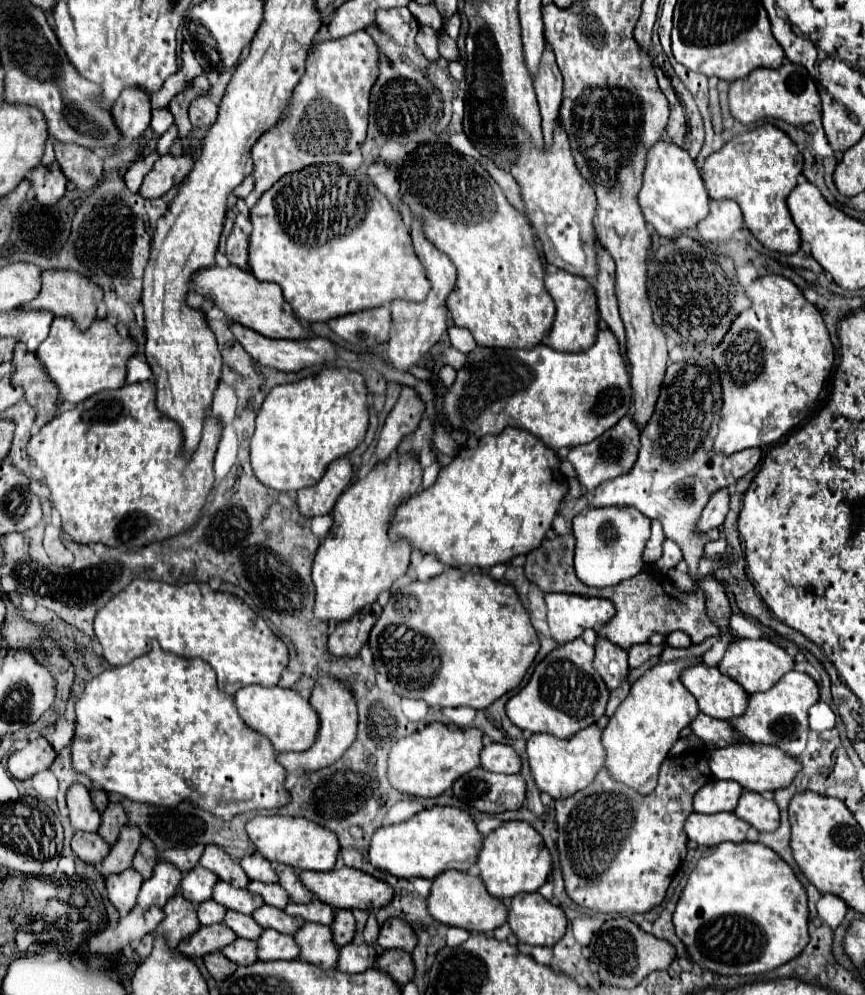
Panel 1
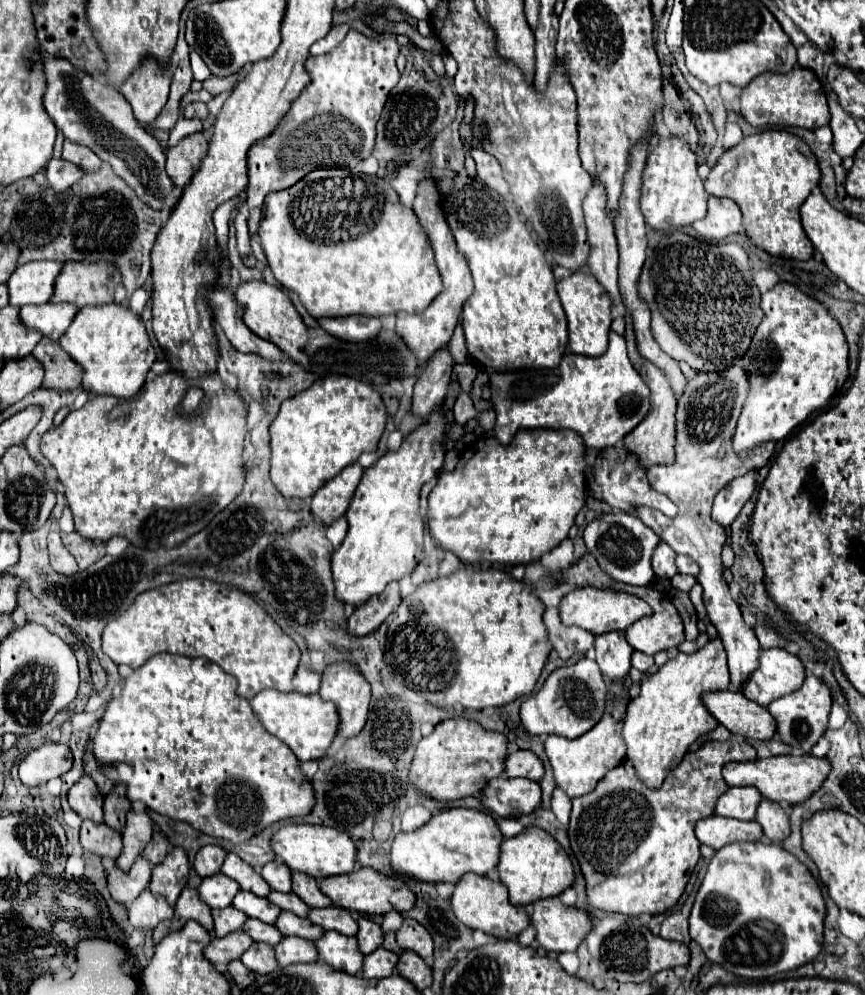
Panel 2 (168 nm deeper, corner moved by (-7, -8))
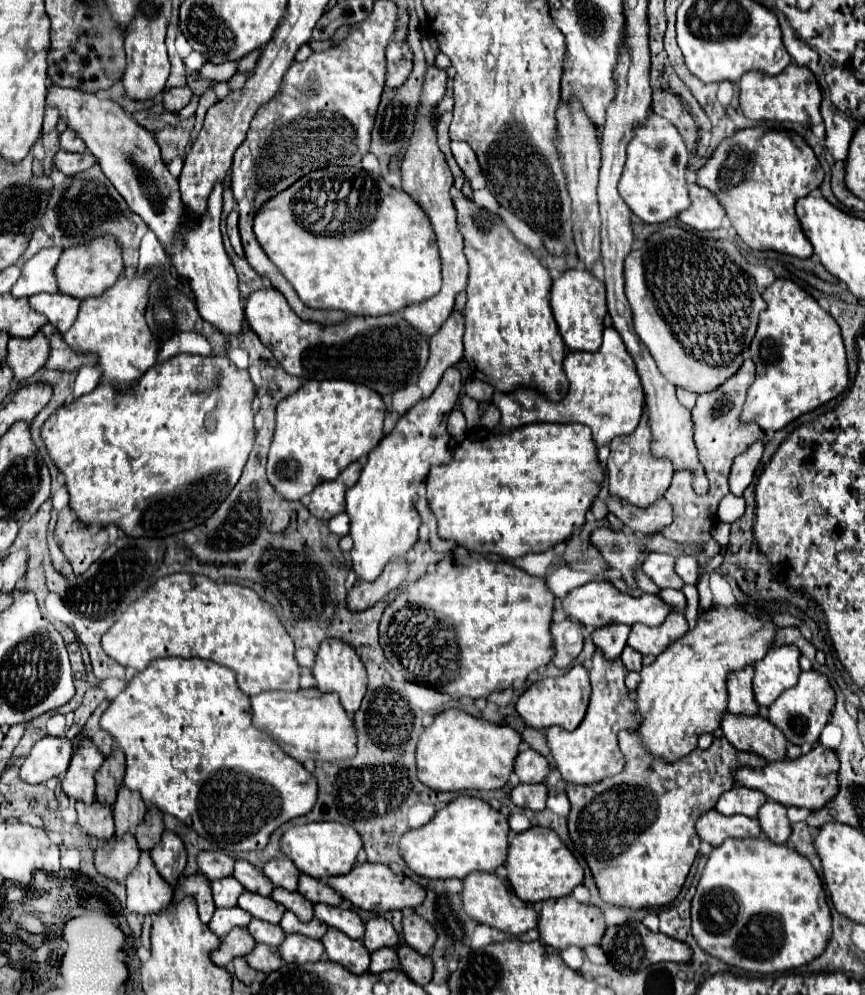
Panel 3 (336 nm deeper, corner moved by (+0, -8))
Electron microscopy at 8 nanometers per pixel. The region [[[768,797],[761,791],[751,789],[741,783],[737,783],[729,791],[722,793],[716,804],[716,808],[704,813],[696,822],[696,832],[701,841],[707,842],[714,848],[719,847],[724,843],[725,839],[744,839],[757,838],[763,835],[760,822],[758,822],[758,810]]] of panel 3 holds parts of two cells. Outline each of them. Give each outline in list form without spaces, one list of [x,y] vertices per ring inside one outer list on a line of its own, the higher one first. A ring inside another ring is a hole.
[[[737,783],[729,791],[722,793],[716,804],[716,811],[722,815],[746,815],[746,817],[757,818],[758,810],[768,797],[761,791],[751,789],[741,783]]]
[[[716,809],[698,818],[696,832],[701,841],[709,843],[714,848],[722,845],[725,839],[757,838],[763,835],[757,818],[741,814],[726,816]]]

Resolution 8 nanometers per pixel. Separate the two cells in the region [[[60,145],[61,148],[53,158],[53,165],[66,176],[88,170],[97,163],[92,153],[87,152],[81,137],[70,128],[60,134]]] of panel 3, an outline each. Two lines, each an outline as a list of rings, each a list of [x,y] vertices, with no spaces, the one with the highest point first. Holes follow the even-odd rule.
[[[67,128],[60,134],[60,145],[62,149],[71,153],[84,153],[87,152],[86,144],[81,140],[80,136],[77,136],[76,132]]]
[[[60,148],[53,158],[55,169],[63,172],[66,176],[74,175],[80,171],[88,170],[97,163],[92,153],[71,153]]]

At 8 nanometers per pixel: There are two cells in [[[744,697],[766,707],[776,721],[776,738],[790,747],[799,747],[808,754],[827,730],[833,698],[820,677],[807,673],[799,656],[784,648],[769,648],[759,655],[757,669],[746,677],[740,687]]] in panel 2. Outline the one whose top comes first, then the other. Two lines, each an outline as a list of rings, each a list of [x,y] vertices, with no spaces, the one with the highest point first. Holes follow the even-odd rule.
[[[784,648],[765,649],[760,652],[757,669],[741,684],[740,693],[767,708],[771,701],[798,690],[806,674],[799,656]]]
[[[807,673],[798,690],[771,701],[767,710],[776,721],[776,738],[790,747],[799,747],[808,754],[827,730],[827,720],[833,704],[832,692],[820,677]]]

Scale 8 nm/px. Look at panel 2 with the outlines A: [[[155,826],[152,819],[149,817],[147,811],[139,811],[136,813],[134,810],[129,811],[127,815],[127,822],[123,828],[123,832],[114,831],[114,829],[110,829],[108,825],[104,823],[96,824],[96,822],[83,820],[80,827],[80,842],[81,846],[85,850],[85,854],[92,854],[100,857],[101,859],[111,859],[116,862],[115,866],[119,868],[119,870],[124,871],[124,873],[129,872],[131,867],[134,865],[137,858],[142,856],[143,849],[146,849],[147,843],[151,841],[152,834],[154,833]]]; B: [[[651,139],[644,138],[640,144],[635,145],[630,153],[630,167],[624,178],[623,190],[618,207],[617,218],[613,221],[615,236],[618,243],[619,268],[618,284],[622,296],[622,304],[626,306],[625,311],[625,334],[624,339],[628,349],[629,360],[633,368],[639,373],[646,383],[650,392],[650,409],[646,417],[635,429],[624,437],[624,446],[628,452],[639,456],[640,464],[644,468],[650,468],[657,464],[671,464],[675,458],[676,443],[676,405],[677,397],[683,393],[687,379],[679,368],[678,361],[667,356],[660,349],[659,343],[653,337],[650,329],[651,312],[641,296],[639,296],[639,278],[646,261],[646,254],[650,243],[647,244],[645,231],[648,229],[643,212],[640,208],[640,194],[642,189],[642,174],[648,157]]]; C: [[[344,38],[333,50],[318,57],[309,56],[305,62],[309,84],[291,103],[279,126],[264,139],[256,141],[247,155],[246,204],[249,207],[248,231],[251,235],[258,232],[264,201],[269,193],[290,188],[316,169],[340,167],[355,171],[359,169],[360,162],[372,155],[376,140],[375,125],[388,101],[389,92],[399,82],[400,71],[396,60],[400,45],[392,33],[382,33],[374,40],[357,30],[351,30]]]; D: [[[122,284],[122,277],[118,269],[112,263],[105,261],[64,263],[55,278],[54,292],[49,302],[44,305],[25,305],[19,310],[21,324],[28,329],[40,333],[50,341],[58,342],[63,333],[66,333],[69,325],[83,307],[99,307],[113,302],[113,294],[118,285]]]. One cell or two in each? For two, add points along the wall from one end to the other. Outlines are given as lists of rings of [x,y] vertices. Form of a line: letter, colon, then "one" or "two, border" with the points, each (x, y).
A: two, border (120, 832), (121, 850), (115, 860)
B: two, border (628, 310), (632, 321), (637, 351), (663, 371), (671, 390), (677, 396)
C: one
D: two, border (49, 302), (69, 302), (77, 310)

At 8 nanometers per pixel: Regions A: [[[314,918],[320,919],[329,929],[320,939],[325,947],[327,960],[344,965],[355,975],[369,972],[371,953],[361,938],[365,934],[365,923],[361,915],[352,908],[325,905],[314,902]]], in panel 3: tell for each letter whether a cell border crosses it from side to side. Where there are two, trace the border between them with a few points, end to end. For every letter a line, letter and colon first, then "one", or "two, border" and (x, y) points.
A: two, border (329, 927), (337, 928), (351, 938), (360, 940)

